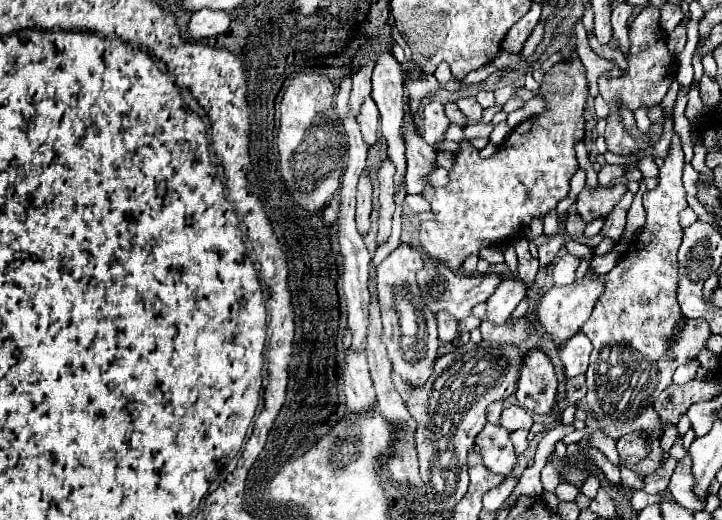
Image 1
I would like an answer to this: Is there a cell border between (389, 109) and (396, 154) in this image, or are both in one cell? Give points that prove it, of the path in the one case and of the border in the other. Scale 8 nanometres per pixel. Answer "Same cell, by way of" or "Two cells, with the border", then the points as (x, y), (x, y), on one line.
Same cell, by way of (392, 131)

